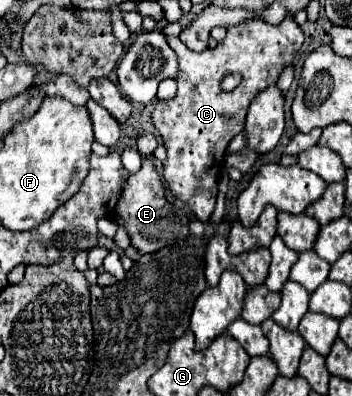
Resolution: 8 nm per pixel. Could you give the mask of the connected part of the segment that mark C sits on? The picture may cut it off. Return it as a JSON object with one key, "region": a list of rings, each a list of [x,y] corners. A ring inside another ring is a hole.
{"region":[[[252,19],[252,23],[242,23],[240,27],[230,27],[224,41],[218,43],[214,49],[206,49],[202,53],[188,51],[184,43],[180,43],[178,37],[168,37],[168,45],[178,55],[178,75],[174,77],[178,83],[178,91],[172,101],[158,101],[156,109],[152,111],[152,123],[158,129],[164,147],[168,151],[164,161],[164,181],[170,187],[170,193],[184,201],[190,207],[192,217],[206,223],[216,207],[216,195],[218,195],[218,175],[220,175],[220,163],[224,161],[224,151],[232,137],[236,137],[244,129],[246,111],[252,99],[268,85],[276,83],[286,63],[292,63],[294,55],[300,51],[304,43],[302,29],[294,23],[294,19],[284,19],[280,27],[268,27],[268,23],[260,23],[260,19]],[[226,73],[240,73],[242,83],[234,91],[226,93],[220,89],[220,81]]]}

